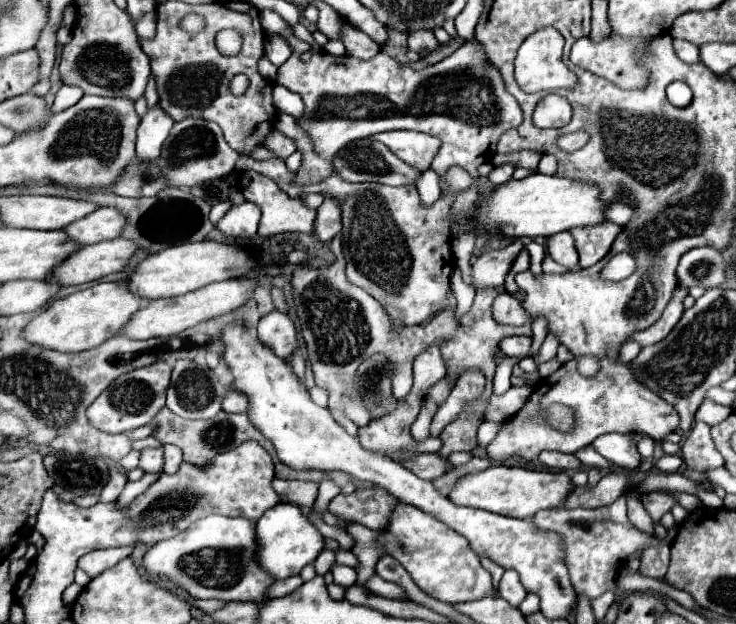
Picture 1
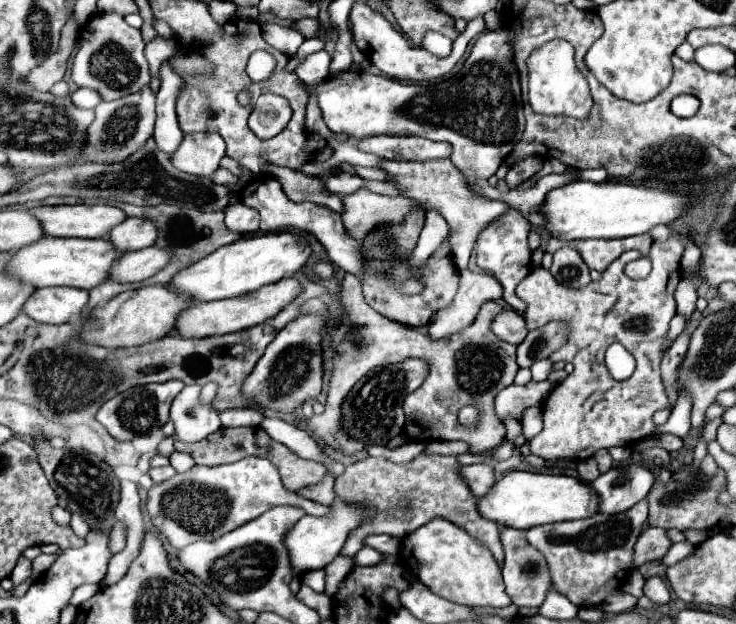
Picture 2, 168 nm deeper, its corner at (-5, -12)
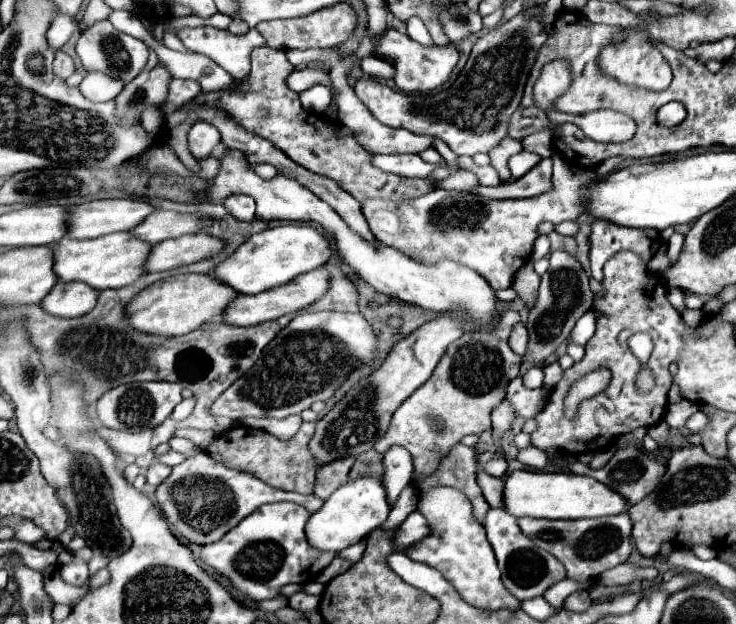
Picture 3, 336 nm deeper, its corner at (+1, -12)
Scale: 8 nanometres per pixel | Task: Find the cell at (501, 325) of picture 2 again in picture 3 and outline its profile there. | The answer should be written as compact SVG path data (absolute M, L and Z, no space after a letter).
M517 322L511 330L511 336L509 336L509 346L515 354L523 354L525 352L525 346L527 346L527 328L523 322Z

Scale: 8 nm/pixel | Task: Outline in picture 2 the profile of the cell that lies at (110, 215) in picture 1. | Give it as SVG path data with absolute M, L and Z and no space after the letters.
M127 218L123 224L119 224L119 228L115 228L115 232L111 232L109 238L119 250L129 252L129 250L141 250L141 248L153 246L157 236L159 236L159 230L153 220Z

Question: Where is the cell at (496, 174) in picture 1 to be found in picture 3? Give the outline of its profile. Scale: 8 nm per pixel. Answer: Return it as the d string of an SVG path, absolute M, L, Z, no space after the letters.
M519 152L515 156L509 158L509 170L511 170L511 176L513 178L521 178L525 172L529 172L537 162L541 160L541 156L537 156L535 152Z

